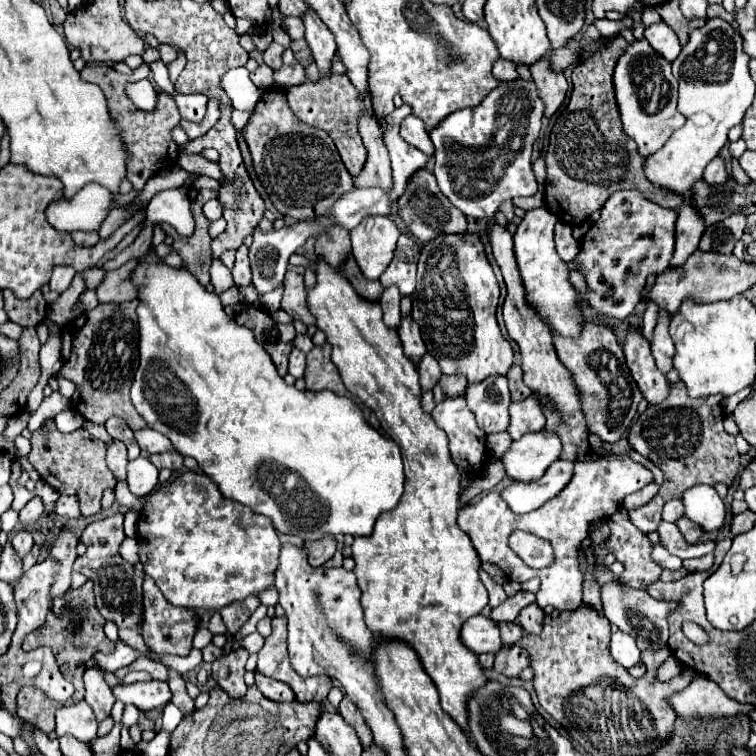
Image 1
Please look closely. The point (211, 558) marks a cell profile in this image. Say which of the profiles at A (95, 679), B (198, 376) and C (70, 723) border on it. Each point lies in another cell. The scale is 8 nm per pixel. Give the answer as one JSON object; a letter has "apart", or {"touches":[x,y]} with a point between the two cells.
{"A":"apart","B":{"touches":[237,501]},"C":"apart"}

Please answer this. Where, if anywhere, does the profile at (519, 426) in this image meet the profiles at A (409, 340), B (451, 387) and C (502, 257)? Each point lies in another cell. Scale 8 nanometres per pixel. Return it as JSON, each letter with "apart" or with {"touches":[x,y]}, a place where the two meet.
{"A":"apart","B":"apart","C":{"touches":[543,413]}}

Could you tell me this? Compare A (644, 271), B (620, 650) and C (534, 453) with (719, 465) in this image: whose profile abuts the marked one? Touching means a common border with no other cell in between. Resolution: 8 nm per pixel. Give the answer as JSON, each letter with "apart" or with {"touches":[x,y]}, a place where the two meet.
{"A":"apart","B":"apart","C":"apart"}

